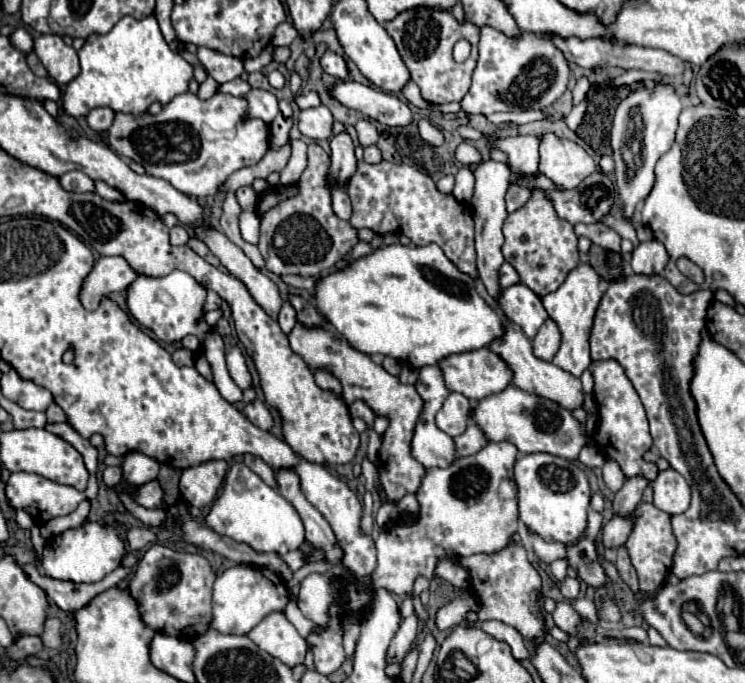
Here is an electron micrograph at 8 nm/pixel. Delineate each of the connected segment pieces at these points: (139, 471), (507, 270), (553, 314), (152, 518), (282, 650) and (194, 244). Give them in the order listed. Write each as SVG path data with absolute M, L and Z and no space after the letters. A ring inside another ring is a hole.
M130 452L122 462L122 470L124 470L124 480L128 484L140 486L142 482L148 482L150 478L158 476L160 464L142 452Z
M504 262L502 268L500 268L500 286L506 288L506 286L516 284L516 282L518 282L518 274L516 274L516 270L514 270L508 262Z
M580 264L578 268L574 268L568 274L566 282L556 292L542 298L542 304L548 310L548 316L558 324L560 334L562 334L562 344L560 344L560 350L556 352L552 364L556 364L558 368L562 368L564 372L568 372L576 378L580 378L582 372L588 370L588 366L592 364L590 330L594 324L594 314L596 314L600 298L602 298L598 286L600 286L600 276L596 274L596 270L588 264Z
M120 492L120 500L126 506L126 510L130 510L144 526L164 526L164 518L166 518L164 510L146 510L138 506L126 492Z
M284 612L268 614L254 630L248 632L248 638L274 658L282 660L286 666L304 664L306 640L296 632L296 628L286 620Z
M192 236L190 240L188 240L188 246L198 254L198 256L202 256L206 262L210 262L210 264L214 264L216 268L220 268L220 260L210 252L210 248L202 242L202 240L198 240L196 236Z

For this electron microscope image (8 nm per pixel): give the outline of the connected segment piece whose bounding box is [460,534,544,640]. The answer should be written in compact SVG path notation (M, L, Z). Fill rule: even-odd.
M514 536L514 544L506 546L498 554L474 554L470 558L460 558L462 566L470 572L470 586L474 588L474 596L482 602L482 610L478 612L478 624L486 620L500 620L512 628L516 628L526 640L542 640L544 638L544 618L540 614L538 596L540 596L540 574L528 562L526 550L520 542L520 536Z

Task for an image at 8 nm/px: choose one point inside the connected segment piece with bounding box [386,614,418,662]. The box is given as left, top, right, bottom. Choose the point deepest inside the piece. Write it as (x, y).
(403, 640)

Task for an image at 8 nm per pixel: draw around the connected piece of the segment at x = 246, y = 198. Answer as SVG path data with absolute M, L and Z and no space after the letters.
M244 186L242 190L236 190L236 196L238 196L238 204L242 206L242 210L252 210L254 202L258 202L258 194L250 186Z

